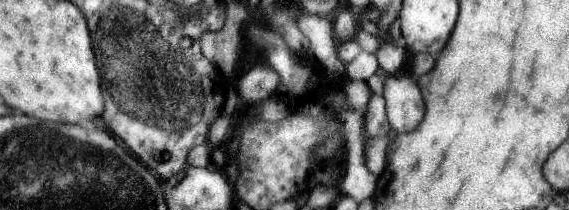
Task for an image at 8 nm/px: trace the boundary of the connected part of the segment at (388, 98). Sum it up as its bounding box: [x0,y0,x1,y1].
[382,73,424,134]

